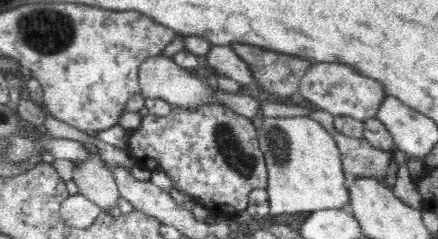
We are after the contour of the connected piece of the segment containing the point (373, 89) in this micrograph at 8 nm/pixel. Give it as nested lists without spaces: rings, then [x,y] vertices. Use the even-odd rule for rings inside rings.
[[[313,62],[300,78],[299,92],[318,109],[334,116],[352,116],[361,121],[376,117],[378,107],[386,96],[384,85],[380,81],[358,74],[350,66],[328,62]]]

